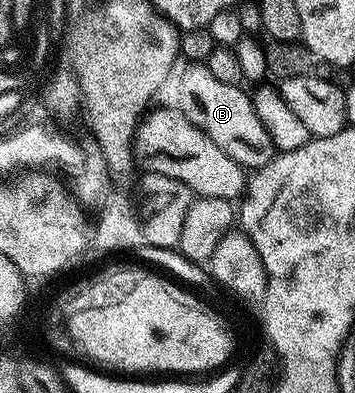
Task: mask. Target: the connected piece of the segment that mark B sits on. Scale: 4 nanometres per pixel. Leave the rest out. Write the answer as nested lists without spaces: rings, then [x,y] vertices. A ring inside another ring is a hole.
[[[177,60],[164,81],[162,98],[182,112],[190,124],[206,132],[206,136],[210,136],[210,140],[214,140],[214,144],[218,144],[218,148],[222,148],[222,152],[240,166],[259,168],[274,157],[272,137],[258,120],[249,91],[240,86],[222,84],[222,80],[217,80],[205,63]]]

